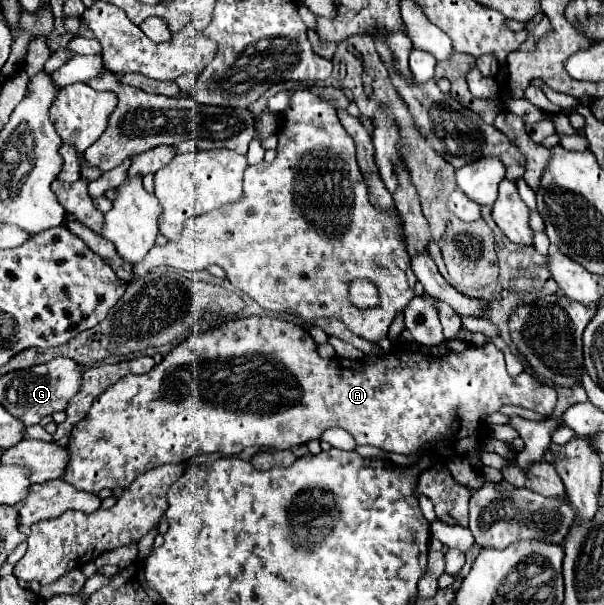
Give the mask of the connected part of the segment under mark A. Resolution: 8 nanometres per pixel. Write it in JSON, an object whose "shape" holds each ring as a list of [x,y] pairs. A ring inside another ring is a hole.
{"shape":[[[254,315],[254,317],[242,317],[236,321],[230,321],[228,325],[220,325],[214,331],[208,333],[198,333],[192,335],[190,339],[186,339],[184,343],[180,343],[178,347],[174,347],[160,365],[154,365],[150,373],[142,373],[142,375],[128,375],[124,379],[120,379],[118,383],[110,385],[94,403],[92,403],[92,411],[86,415],[86,419],[82,419],[70,433],[70,441],[68,441],[68,463],[64,469],[62,479],[70,485],[74,485],[80,491],[88,491],[88,493],[100,493],[102,489],[116,489],[116,487],[128,487],[136,477],[144,475],[146,471],[166,465],[166,463],[184,463],[188,459],[192,459],[194,455],[200,453],[220,453],[224,457],[228,455],[236,455],[246,447],[264,447],[264,449],[292,449],[298,445],[304,445],[312,439],[320,439],[322,431],[330,429],[330,427],[342,427],[346,429],[358,445],[374,445],[378,449],[384,449],[388,453],[400,453],[400,455],[410,455],[414,451],[418,451],[420,447],[430,447],[433,452],[437,452],[438,457],[442,459],[452,459],[452,457],[462,457],[466,455],[484,435],[484,425],[480,423],[480,417],[484,413],[494,413],[498,411],[502,405],[516,405],[516,407],[524,407],[536,413],[552,413],[554,405],[556,405],[556,391],[544,383],[540,383],[538,379],[534,379],[528,373],[520,373],[516,377],[510,377],[504,365],[504,353],[494,347],[492,343],[484,343],[482,347],[476,345],[468,345],[464,341],[458,339],[448,339],[446,343],[440,343],[438,347],[424,347],[420,349],[418,343],[412,343],[412,347],[404,347],[402,353],[392,353],[384,359],[380,359],[378,363],[370,365],[364,361],[354,361],[354,359],[344,359],[344,357],[332,357],[332,359],[322,359],[318,355],[318,345],[316,341],[310,337],[310,333],[294,323],[294,321],[286,321],[286,319],[278,319],[278,317],[268,317],[268,315]]]}

